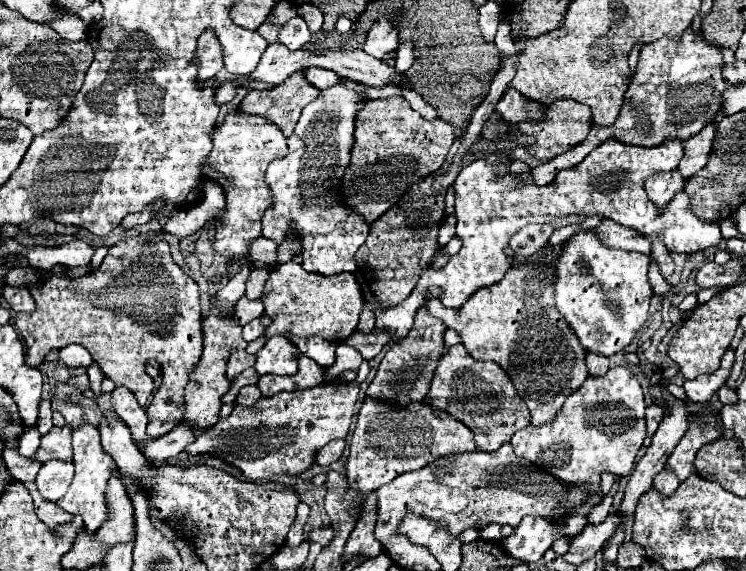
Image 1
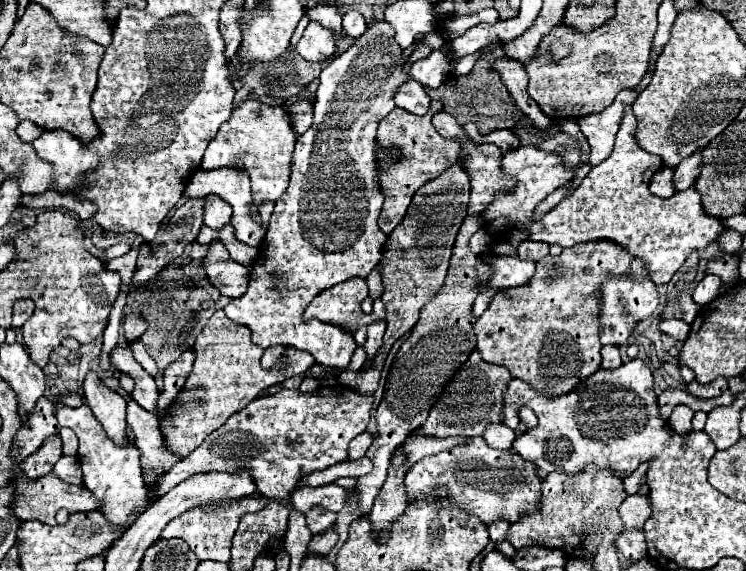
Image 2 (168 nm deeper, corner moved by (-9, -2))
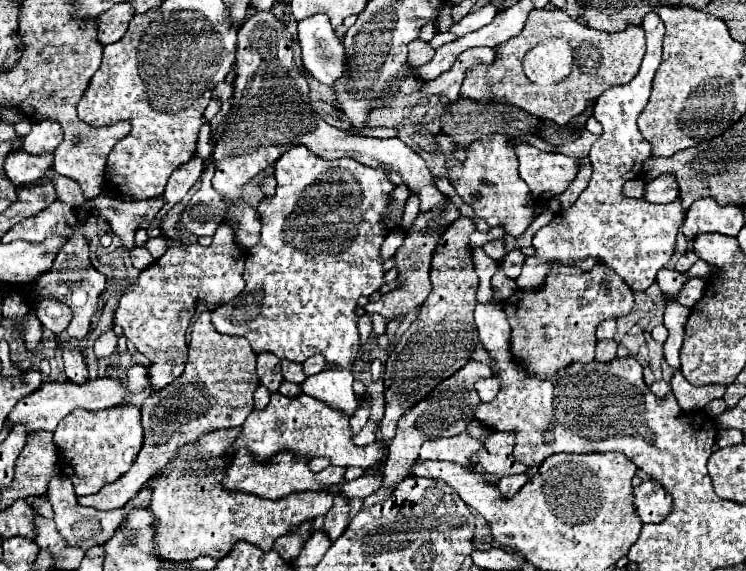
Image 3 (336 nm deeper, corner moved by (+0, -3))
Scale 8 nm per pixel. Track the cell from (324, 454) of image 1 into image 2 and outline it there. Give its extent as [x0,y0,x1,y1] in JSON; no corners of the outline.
[349,431,373,461]

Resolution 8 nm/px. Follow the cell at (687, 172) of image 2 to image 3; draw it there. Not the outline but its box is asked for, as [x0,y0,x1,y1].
[644,176,678,204]

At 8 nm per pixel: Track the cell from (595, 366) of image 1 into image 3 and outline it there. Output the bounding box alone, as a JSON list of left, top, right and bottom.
[596,340,618,362]

